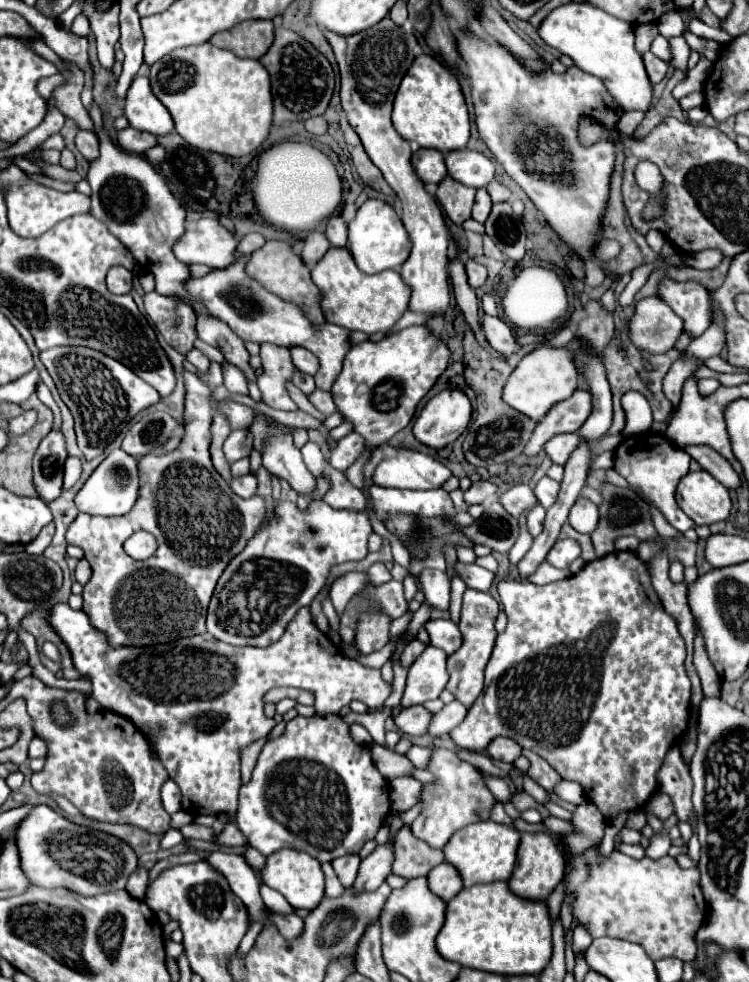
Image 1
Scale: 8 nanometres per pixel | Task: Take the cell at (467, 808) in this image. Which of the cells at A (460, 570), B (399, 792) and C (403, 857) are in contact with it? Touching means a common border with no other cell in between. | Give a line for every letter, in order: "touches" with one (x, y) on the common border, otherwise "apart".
A: apart
B: touches (421, 792)
C: touches (422, 839)

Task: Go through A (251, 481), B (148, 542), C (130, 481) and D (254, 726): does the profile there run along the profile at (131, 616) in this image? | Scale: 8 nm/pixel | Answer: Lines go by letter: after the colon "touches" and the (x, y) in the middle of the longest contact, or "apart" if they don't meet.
A: touches (239, 495)
B: touches (149, 554)
C: touches (133, 504)
D: touches (133, 646)

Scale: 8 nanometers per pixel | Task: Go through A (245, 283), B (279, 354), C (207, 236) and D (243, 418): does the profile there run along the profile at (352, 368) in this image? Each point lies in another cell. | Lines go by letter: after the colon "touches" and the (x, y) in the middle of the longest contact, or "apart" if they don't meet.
A: touches (341, 368)
B: apart
C: apart
D: apart

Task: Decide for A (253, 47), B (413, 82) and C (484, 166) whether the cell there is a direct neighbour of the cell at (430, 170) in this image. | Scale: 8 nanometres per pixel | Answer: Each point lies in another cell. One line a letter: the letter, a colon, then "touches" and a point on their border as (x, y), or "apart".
A: apart
B: touches (432, 148)
C: touches (444, 165)

